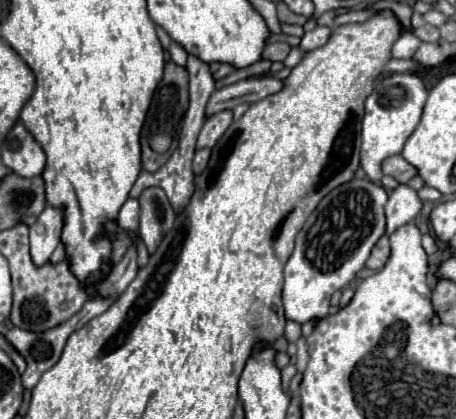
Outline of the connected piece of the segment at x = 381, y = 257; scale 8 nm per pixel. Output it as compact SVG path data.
M382 237L382 239L374 245L372 255L370 255L368 261L366 261L366 267L378 271L378 269L382 269L382 267L386 265L388 257L390 257L390 243L388 243L388 237Z

